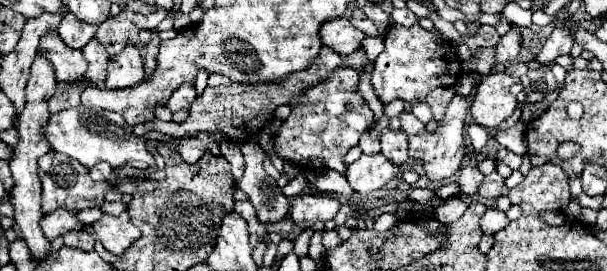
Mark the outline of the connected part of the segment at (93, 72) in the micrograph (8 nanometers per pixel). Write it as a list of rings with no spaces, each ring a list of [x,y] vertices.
[[[89,41],[81,51],[83,51],[83,57],[89,61],[87,79],[91,79],[101,89],[103,87],[103,73],[107,69],[107,61],[109,61],[109,53],[103,49],[103,45],[99,41]]]

